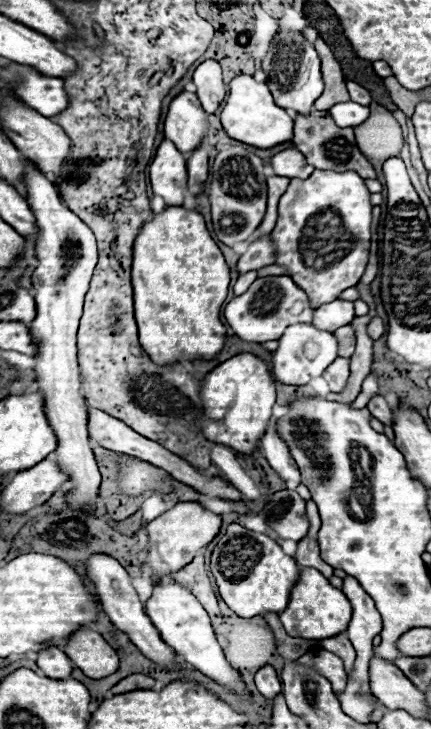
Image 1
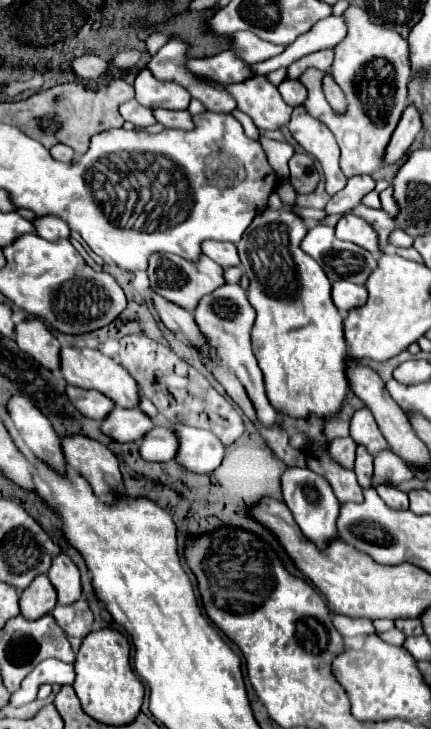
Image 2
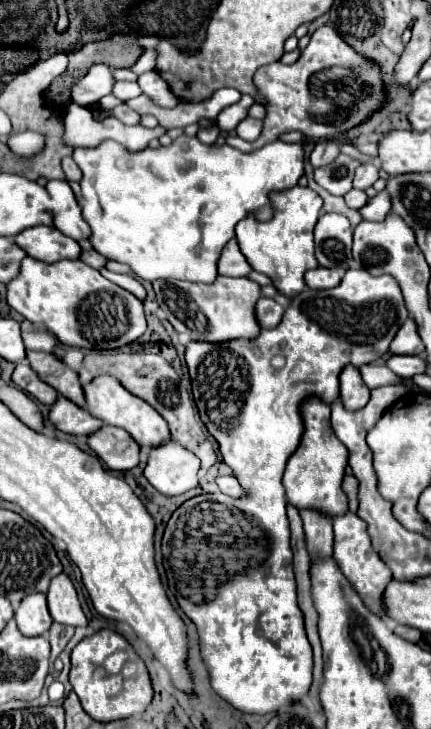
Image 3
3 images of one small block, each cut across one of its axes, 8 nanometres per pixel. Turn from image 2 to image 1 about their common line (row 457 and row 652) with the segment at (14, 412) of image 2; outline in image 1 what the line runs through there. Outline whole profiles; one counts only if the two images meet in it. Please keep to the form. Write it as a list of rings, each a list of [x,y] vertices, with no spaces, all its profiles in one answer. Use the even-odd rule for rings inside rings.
[[[50,646],[50,648],[44,648],[44,650],[38,650],[36,652],[38,658],[36,658],[36,664],[38,668],[48,674],[50,678],[68,678],[70,672],[72,672],[72,662],[68,660],[68,656],[56,648],[56,646]]]

